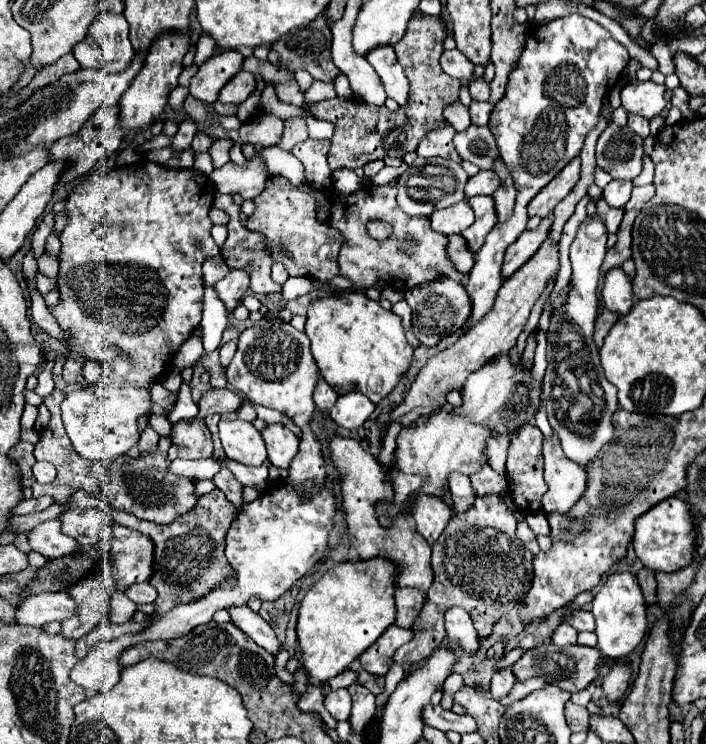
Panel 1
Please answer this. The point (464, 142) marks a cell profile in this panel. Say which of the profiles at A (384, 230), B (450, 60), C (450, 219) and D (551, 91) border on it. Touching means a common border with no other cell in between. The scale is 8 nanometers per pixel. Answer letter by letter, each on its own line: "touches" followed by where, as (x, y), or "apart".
A: apart
B: apart
C: apart
D: touches (494, 138)

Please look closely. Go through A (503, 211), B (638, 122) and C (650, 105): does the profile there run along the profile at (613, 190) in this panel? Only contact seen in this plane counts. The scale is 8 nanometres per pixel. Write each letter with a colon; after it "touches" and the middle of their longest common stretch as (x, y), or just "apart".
A: apart
B: apart
C: apart

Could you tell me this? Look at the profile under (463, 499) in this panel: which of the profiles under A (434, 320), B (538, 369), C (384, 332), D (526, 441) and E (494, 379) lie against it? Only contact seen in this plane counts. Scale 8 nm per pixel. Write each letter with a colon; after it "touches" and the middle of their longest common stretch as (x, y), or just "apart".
A: apart
B: apart
C: apart
D: apart
E: touches (450, 474)

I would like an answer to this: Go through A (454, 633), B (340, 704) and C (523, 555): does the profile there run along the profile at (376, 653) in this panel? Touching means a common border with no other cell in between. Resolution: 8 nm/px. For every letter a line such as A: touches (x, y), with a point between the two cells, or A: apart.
A: apart
B: apart
C: touches (403, 644)

